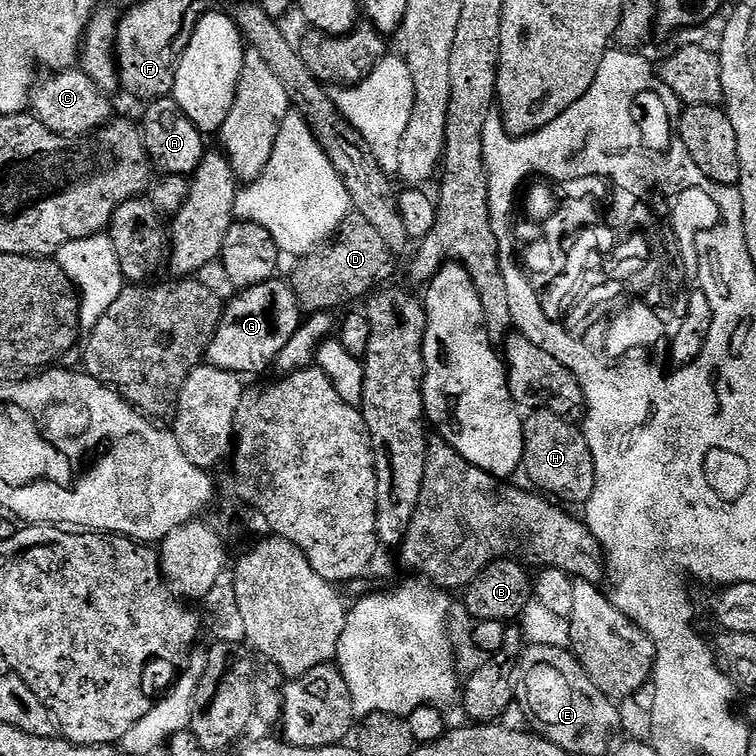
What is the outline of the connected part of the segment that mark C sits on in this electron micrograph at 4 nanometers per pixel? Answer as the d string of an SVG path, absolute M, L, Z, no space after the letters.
M79 67L56 70L45 76L48 77L35 85L30 108L54 134L88 136L113 119L112 104L108 101L111 99Z

